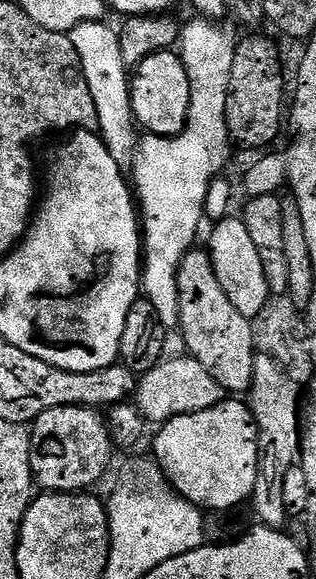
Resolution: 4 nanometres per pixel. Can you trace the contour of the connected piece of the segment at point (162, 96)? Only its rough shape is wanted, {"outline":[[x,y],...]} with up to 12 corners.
{"outline":[[180,54],[132,74],[134,120],[164,139],[185,129],[192,89]]}

